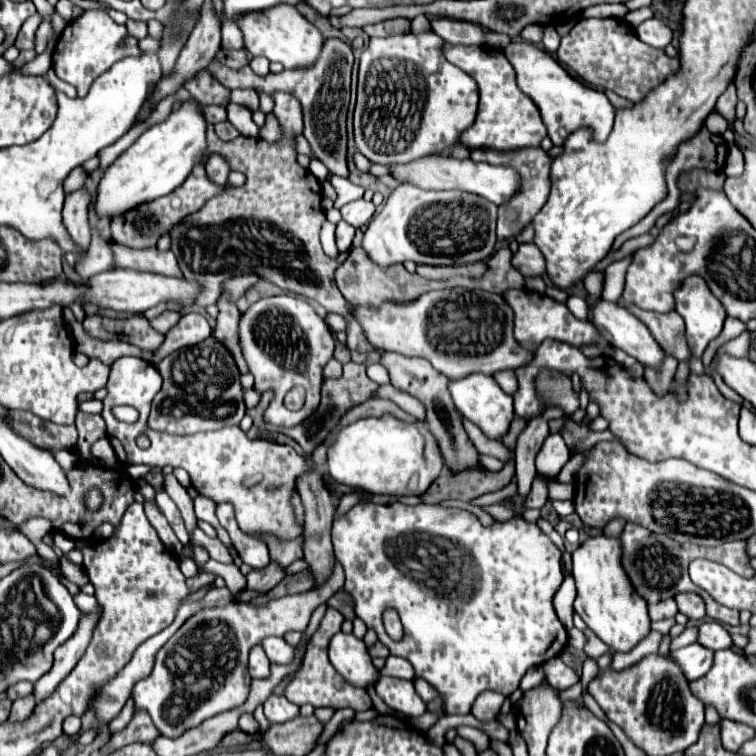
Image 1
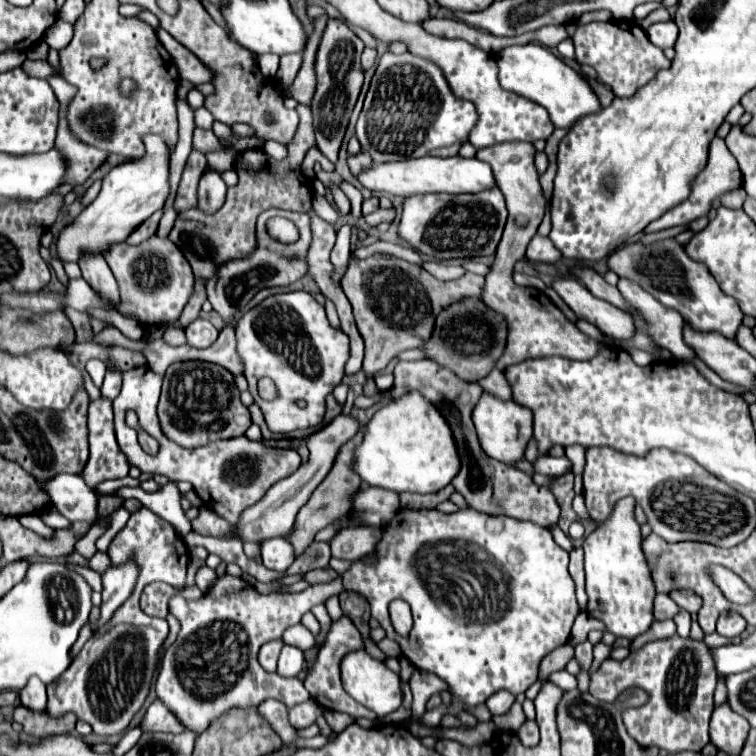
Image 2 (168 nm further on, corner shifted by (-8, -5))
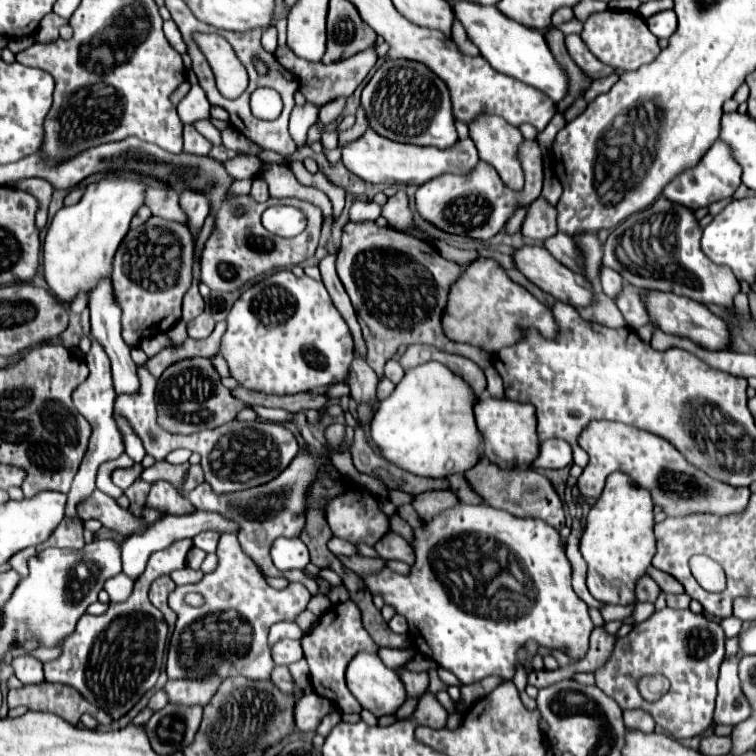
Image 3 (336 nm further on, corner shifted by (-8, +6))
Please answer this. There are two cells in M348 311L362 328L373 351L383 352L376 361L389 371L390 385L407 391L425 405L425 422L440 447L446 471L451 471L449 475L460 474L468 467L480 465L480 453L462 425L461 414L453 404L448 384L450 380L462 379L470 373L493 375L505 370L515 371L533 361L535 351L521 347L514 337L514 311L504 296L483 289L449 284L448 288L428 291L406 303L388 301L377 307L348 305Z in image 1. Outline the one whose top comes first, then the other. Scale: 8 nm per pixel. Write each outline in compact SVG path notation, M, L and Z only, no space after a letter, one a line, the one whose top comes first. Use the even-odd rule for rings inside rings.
M453 286L431 290L413 301L399 303L388 301L377 307L348 305L348 311L363 330L373 351L402 353L407 357L425 359L433 368L449 378L462 379L470 373L493 375L505 370L519 369L533 361L535 351L521 347L514 337L514 311L503 295L483 289Z
M383 352L377 357L376 361L389 371L389 376L391 377L390 385L394 385L394 387L402 391L407 391L407 393L417 397L425 405L425 422L440 447L446 471L448 472L448 469L451 471L449 475L460 474L463 470L467 470L468 467L480 465L480 453L477 452L477 449L469 440L460 419L461 414L455 408L455 404L453 404L449 394L449 378L438 373L431 363L425 359L403 356L402 353Z

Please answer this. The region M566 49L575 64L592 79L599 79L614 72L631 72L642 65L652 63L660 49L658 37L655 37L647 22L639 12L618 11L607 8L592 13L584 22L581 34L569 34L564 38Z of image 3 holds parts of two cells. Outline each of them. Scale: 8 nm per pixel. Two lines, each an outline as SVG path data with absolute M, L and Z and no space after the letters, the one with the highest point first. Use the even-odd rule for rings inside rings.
M607 8L605 11L592 13L583 22L580 36L589 51L616 73L635 71L642 65L652 63L662 51L658 37L651 33L646 20L639 16L639 12L629 10L615 11Z
M569 34L564 38L564 42L570 57L589 78L599 79L614 73L613 68L604 65L589 51L580 34Z

